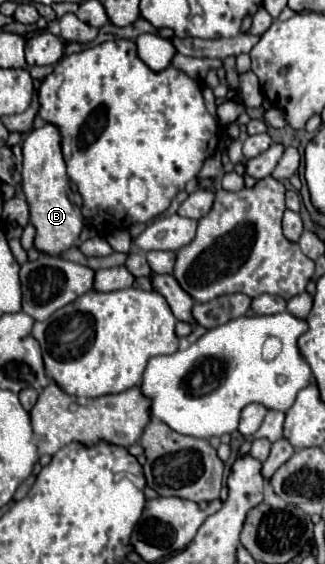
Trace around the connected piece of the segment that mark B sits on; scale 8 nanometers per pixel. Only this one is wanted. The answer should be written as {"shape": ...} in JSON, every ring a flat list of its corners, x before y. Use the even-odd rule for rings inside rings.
{"shape":[[41,123,41,127,35,127,23,137,21,143,23,149,23,173,21,173,21,185,27,197,27,203,31,207,31,223,37,229,35,247,49,255,59,255,61,251,69,249,77,243,79,233,83,229,85,217,81,215,81,209,71,199,71,187,65,173,65,161,61,155,61,133,59,127,51,123]]}

